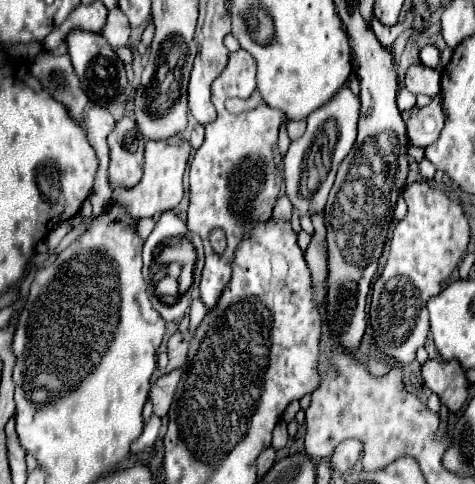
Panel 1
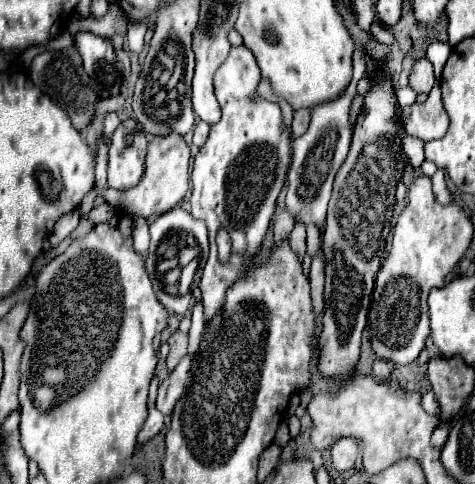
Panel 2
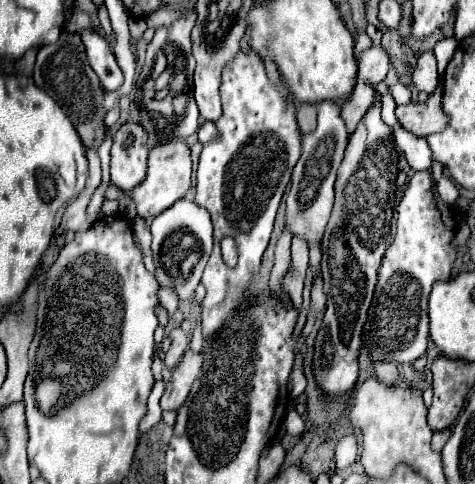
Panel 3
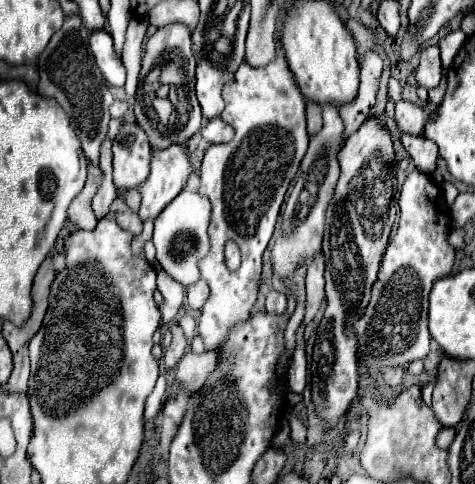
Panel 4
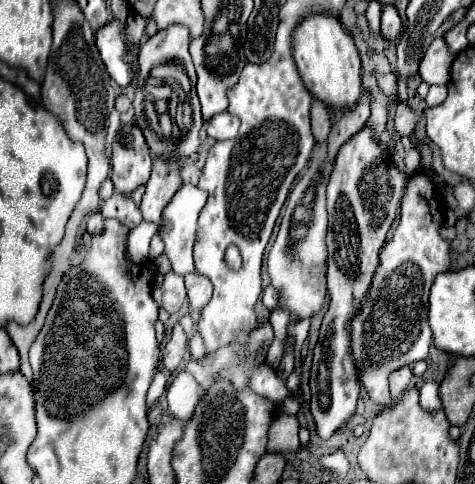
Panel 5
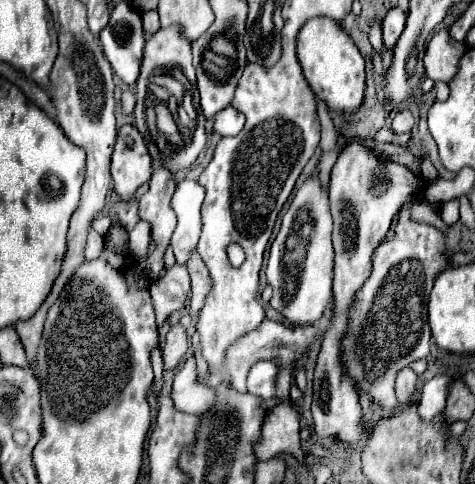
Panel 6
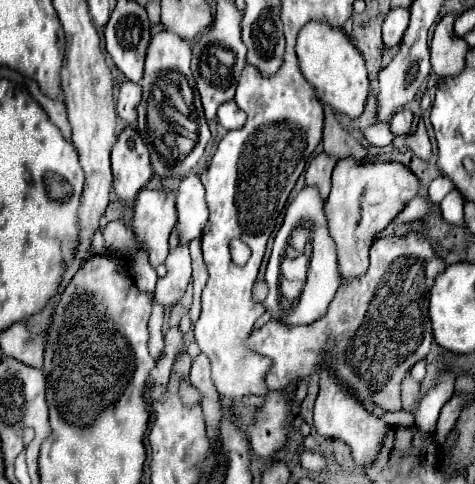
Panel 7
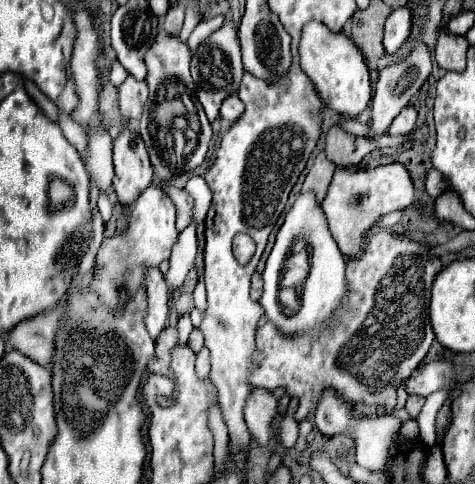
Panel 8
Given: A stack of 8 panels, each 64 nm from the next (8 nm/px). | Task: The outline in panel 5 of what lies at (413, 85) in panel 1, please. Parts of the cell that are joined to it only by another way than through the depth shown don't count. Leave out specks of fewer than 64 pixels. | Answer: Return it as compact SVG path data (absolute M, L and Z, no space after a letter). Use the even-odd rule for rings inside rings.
M436 38L428 50L424 52L424 58L420 62L420 78L426 84L446 84L450 78L450 64L452 64L452 54L448 52L446 44L442 38Z

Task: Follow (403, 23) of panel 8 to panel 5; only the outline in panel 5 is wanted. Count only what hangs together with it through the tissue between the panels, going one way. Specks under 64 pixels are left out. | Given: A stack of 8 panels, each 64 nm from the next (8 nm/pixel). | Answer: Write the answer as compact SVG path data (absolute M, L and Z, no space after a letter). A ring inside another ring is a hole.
M384 4L382 8L382 34L388 40L394 40L402 30L402 20L394 4Z

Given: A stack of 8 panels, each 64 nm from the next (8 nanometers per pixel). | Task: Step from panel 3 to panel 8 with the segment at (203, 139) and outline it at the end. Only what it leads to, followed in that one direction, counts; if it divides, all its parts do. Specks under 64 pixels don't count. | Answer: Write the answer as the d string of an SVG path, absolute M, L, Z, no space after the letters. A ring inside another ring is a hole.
M232 94L232 96L228 96L224 102L222 102L222 108L220 108L220 118L222 120L226 120L226 122L238 122L242 116L240 114L244 114L244 106L240 104L240 100L238 100L238 96L236 94Z

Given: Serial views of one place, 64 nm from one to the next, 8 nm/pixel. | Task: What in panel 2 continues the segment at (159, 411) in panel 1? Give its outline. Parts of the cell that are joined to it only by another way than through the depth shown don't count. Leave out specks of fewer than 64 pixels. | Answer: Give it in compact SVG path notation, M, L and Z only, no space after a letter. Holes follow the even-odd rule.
M186 356L160 384L158 388L158 398L156 398L156 408L162 414L170 414L176 400L184 394L188 376L190 376L190 366L192 366L192 356Z

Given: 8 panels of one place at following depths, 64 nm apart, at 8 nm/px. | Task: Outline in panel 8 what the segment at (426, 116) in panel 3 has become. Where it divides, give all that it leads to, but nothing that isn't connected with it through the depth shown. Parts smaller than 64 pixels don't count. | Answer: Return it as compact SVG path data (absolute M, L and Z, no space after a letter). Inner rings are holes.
M406 106L406 108L402 108L402 112L394 118L394 122L392 122L392 126L390 126L390 134L392 136L404 136L404 134L410 134L412 130L414 130L414 126L416 126L416 110L412 108L412 106Z

